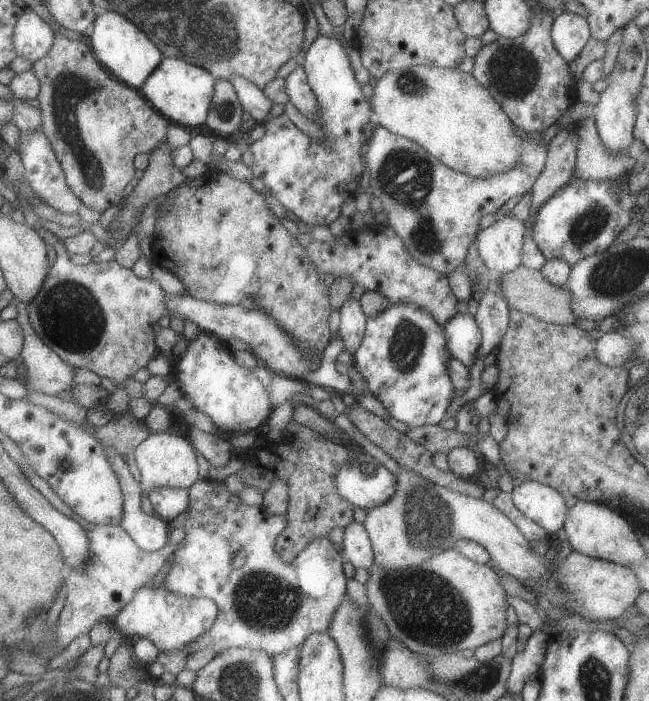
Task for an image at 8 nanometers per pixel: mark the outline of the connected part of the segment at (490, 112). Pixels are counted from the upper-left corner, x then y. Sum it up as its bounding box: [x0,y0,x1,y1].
[370,68,522,179]

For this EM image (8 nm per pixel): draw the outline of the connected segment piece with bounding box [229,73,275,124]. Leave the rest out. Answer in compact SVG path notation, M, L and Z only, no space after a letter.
M235 73L229 80L236 88L245 110L253 116L257 124L266 124L275 103L265 94L264 88L239 73Z

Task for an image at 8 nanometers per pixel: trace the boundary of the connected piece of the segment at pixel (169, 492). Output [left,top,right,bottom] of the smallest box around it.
[148,488,191,522]

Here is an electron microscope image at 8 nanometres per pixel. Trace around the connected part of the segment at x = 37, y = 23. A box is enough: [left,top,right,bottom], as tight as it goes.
[15,8,56,64]

